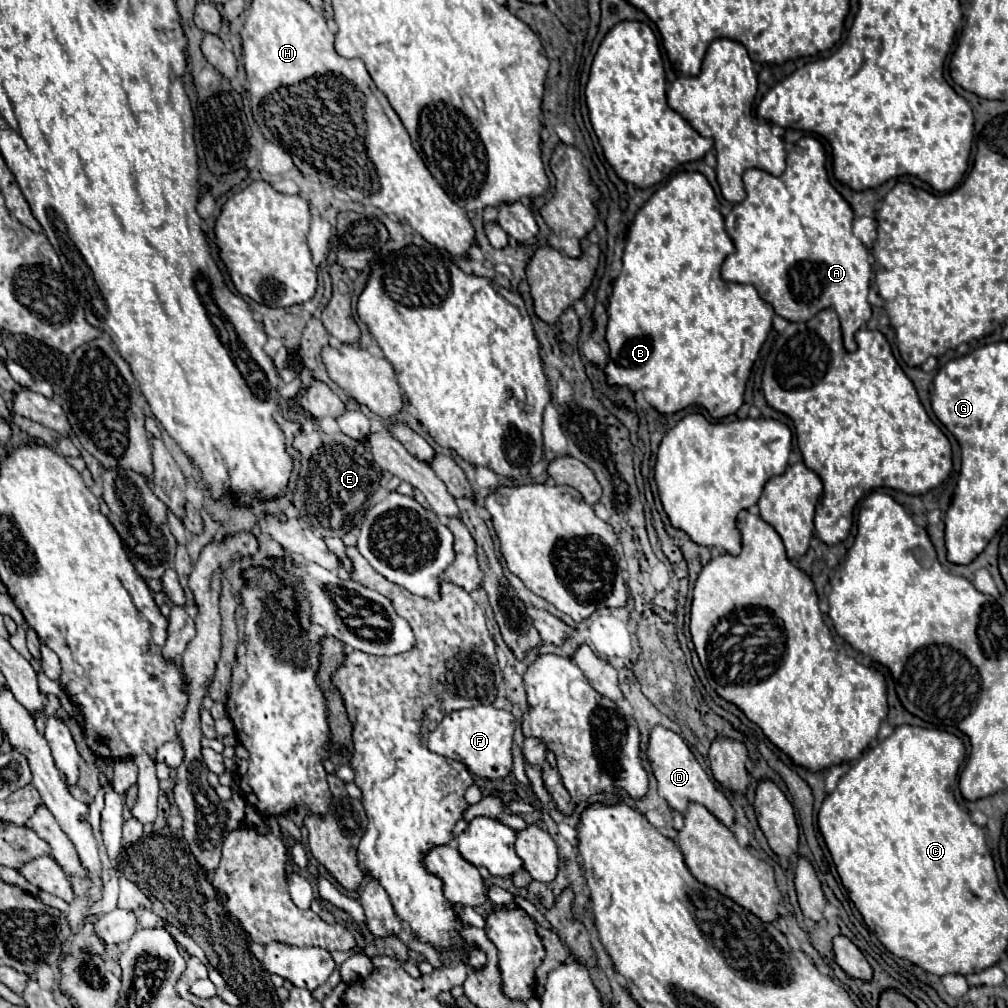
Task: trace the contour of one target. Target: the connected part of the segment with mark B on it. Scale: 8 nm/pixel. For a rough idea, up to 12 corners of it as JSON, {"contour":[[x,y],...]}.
{"contour":[[707,178],[635,216],[607,304],[611,386],[661,414],[743,404],[775,316],[719,268]]}

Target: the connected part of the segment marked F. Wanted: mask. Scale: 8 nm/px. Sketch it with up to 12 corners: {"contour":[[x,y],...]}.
{"contour":[[489,706],[455,710],[429,748],[499,780],[511,772],[515,718]]}

